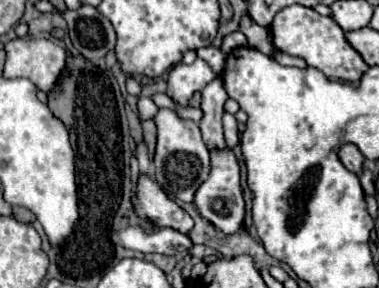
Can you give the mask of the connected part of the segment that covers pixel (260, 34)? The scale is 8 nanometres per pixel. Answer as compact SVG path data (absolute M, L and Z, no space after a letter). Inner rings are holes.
M242 17L240 21L240 31L248 37L248 45L270 55L274 53L274 43L272 43L272 35L268 29L264 27L256 27L256 23L248 23L248 19Z

